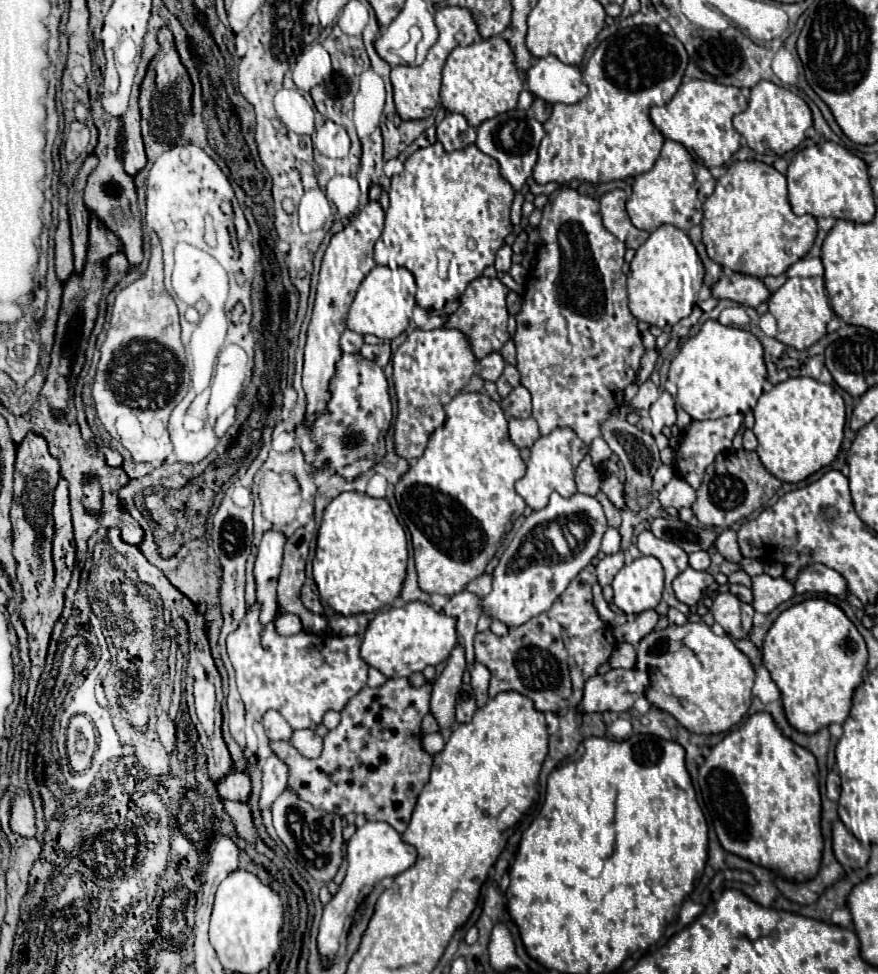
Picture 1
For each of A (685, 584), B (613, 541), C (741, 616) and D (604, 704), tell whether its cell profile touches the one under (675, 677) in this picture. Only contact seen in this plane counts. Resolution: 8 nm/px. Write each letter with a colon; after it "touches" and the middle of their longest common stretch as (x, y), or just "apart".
A: apart
B: apart
C: touches (729, 636)
D: touches (649, 677)

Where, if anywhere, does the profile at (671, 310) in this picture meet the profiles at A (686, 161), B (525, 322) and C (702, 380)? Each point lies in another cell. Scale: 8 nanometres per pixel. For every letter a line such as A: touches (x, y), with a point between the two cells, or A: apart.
A: touches (672, 225)
B: touches (627, 301)
C: apart

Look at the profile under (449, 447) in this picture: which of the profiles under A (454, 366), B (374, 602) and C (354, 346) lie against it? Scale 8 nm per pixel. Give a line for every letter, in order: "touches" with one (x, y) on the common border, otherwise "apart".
A: touches (437, 427)
B: touches (400, 520)
C: apart

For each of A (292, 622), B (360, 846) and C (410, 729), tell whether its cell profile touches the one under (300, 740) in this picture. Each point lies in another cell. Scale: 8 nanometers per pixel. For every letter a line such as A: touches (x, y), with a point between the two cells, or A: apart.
A: apart
B: apart
C: touches (305, 755)

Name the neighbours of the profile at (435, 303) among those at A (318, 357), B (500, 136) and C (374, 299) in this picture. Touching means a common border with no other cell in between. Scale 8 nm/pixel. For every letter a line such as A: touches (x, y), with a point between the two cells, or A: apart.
A: touches (378, 238)
B: touches (498, 165)
C: touches (413, 278)

